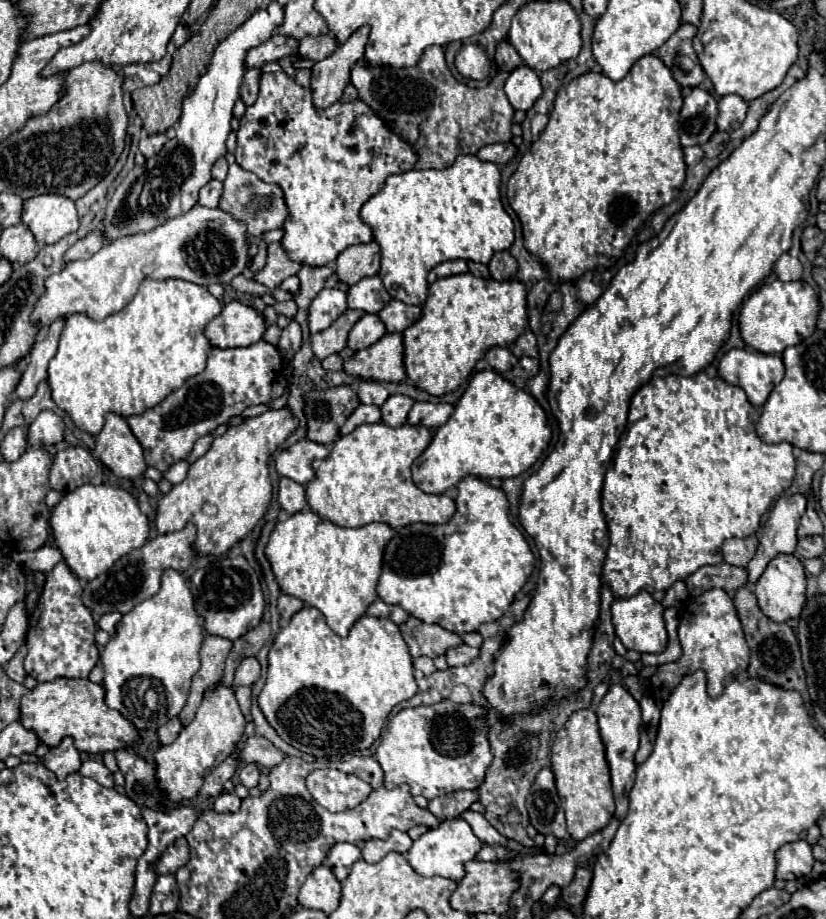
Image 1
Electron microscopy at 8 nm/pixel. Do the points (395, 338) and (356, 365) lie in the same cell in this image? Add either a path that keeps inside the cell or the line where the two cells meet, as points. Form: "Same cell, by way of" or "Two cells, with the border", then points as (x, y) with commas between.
Same cell, by way of (362, 366)

